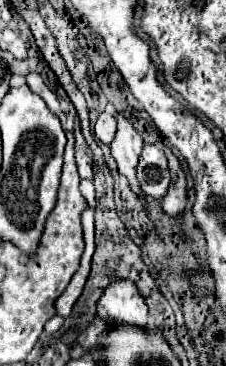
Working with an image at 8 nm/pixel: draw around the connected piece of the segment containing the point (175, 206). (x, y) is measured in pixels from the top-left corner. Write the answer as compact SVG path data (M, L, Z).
M164 146L164 154L168 158L168 168L170 168L172 182L168 186L166 196L160 200L160 204L166 210L166 214L178 218L178 214L186 206L186 178L184 178L184 172L182 172L182 166L180 166L178 158L172 154L172 150L168 146Z

